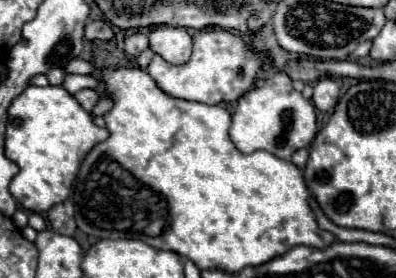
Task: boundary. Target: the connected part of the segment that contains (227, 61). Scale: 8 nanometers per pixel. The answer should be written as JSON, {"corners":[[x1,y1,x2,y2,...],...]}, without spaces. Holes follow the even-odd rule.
{"corners":[[211,30,197,34,193,38,193,56,183,66,171,66,161,56,155,54,147,68,149,76,157,82,157,86,165,94,181,100,203,102,203,104,219,104,223,100,235,102,253,86,257,70,259,70,259,60,255,52,251,52,239,36,227,30],[239,70,243,70,243,76,237,76]]}

